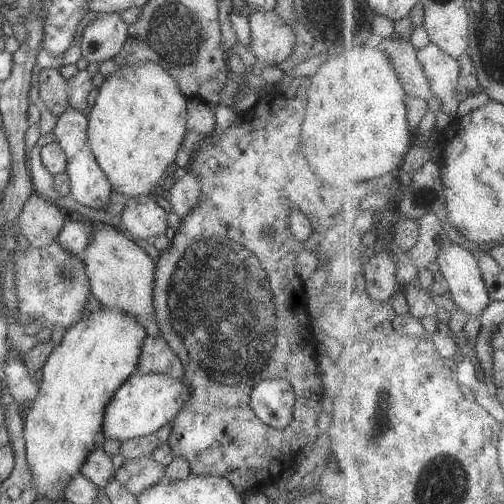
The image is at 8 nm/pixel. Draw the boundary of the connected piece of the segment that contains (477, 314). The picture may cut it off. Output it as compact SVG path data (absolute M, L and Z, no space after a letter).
M451 243L441 247L437 259L457 306L471 317L480 319L491 300L475 254Z

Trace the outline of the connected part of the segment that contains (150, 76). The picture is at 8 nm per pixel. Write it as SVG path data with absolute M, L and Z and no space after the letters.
M151 62L123 68L100 85L89 112L89 149L112 191L128 199L153 196L186 134L186 99L171 76Z

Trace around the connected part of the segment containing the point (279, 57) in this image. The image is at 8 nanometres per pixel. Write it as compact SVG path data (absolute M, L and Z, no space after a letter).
M255 10L249 14L249 49L259 62L267 62L278 65L285 61L292 53L295 38L292 28L285 23L274 11Z

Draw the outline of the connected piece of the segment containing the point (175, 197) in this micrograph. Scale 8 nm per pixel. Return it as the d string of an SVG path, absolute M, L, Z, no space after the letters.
M184 169L178 173L176 182L165 189L164 196L181 220L198 204L201 193L199 180Z

